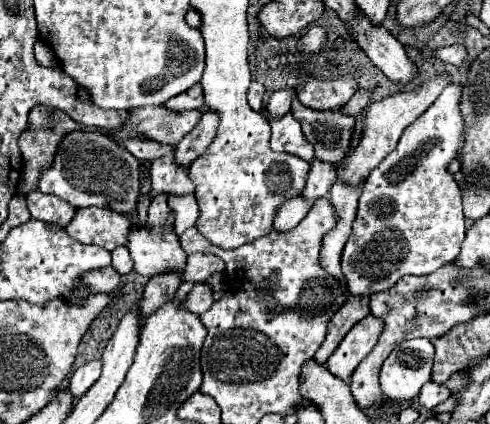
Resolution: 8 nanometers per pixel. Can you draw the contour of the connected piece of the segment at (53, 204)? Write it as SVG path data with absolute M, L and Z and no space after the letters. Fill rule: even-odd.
M32 190L24 198L28 200L28 210L30 210L32 218L42 220L42 222L60 224L62 228L72 220L72 216L76 212L68 202L60 200L58 196L48 196L40 190Z

